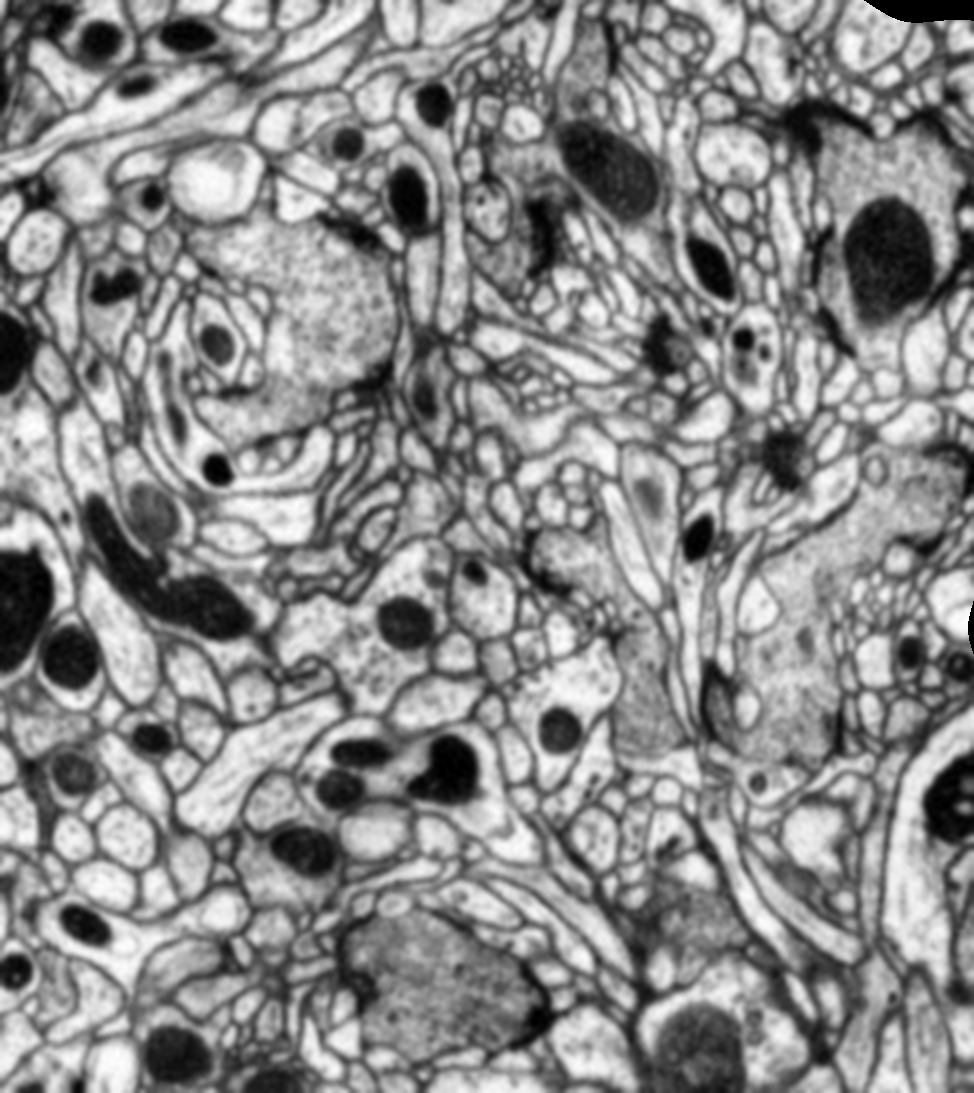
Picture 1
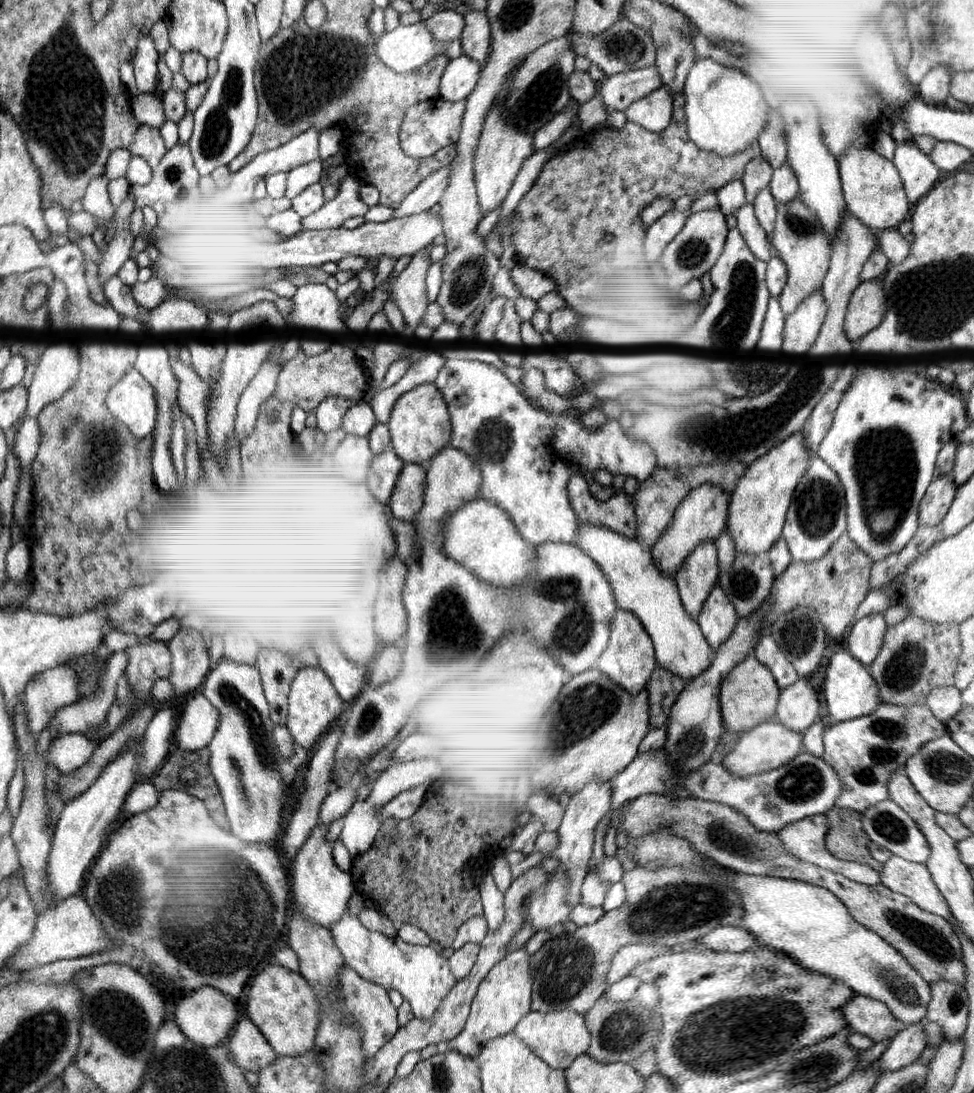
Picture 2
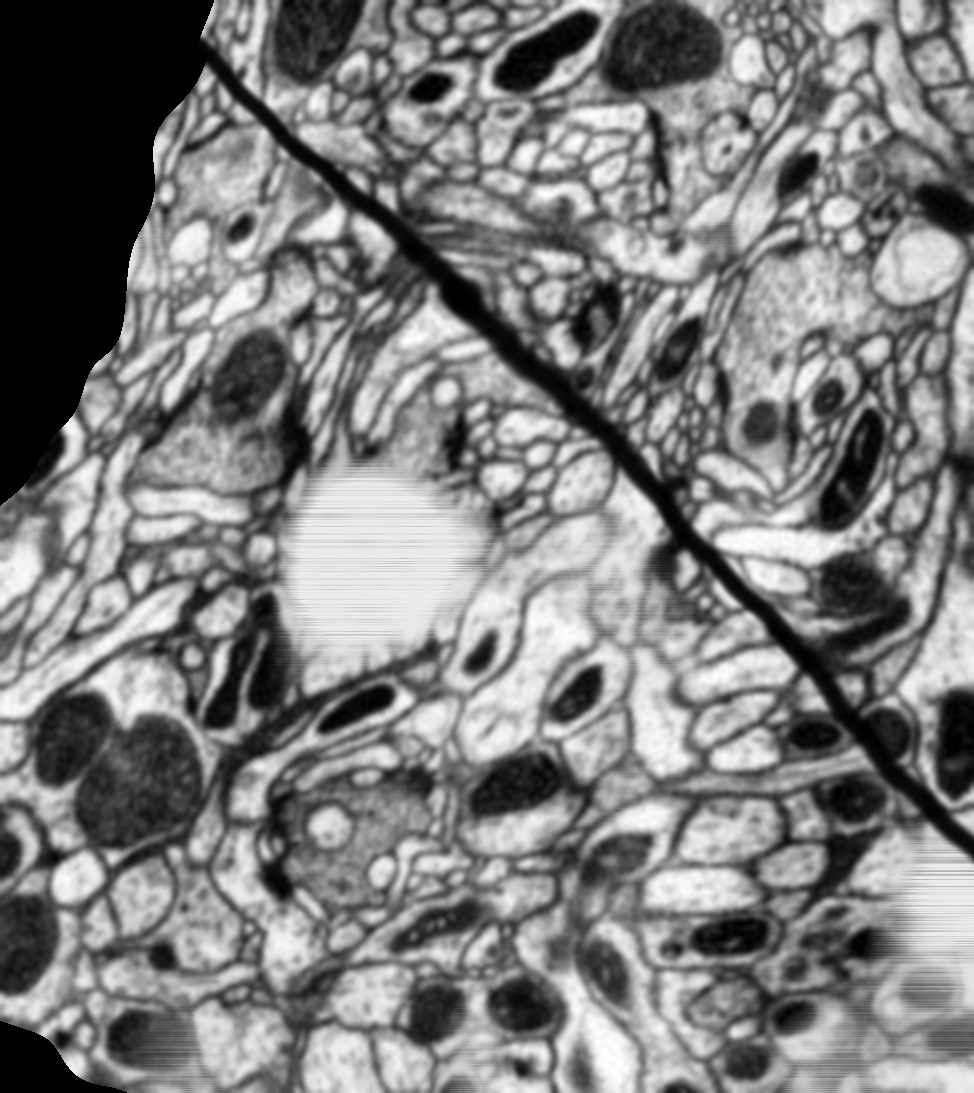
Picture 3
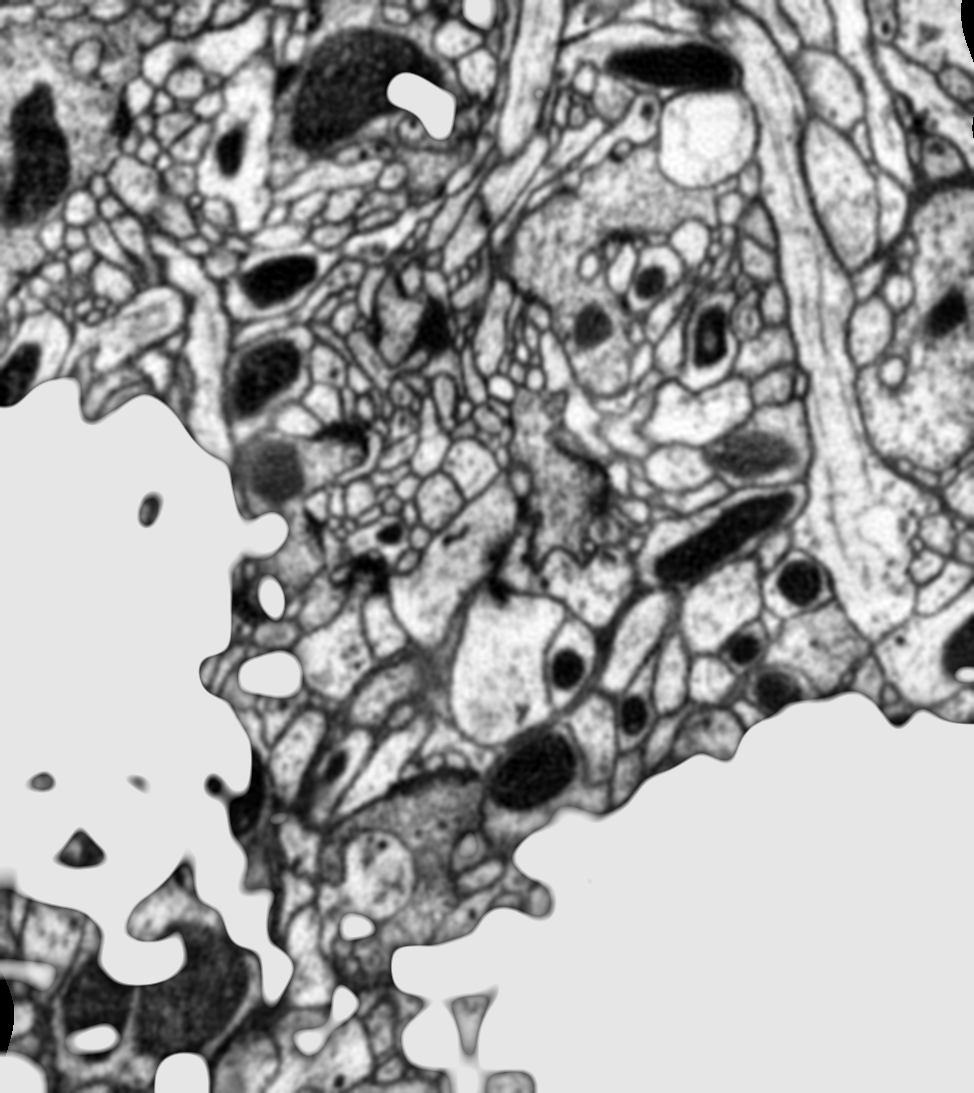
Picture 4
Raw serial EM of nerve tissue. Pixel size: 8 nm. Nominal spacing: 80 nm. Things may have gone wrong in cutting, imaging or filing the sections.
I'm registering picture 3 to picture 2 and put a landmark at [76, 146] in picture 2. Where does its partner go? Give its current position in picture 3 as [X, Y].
[314, 45]

